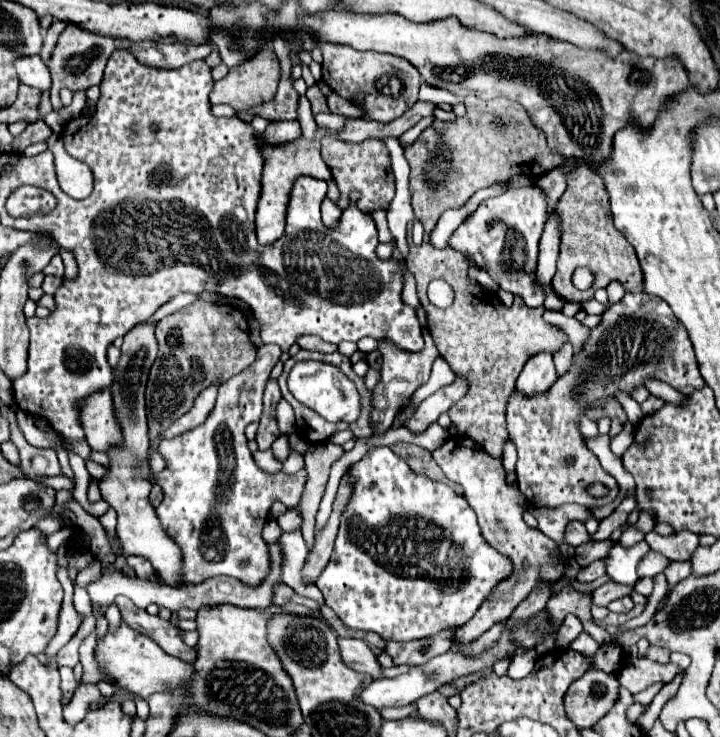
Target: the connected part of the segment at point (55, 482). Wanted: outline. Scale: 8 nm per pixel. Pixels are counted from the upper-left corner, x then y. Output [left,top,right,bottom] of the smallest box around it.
[40,476,74,490]

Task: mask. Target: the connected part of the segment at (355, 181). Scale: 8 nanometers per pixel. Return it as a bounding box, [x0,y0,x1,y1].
[322,138,394,212]

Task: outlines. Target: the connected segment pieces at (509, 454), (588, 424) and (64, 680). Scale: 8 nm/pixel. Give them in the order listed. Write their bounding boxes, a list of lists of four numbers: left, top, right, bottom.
[[504,440,516,472],[578,414,598,438],[60,668,76,706]]

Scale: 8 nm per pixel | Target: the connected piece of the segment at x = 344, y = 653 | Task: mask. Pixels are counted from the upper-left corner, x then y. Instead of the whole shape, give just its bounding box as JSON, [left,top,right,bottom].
[338,638,380,678]

